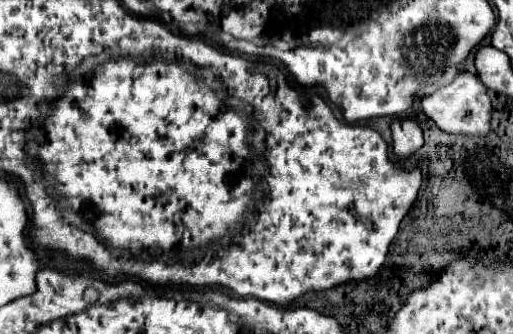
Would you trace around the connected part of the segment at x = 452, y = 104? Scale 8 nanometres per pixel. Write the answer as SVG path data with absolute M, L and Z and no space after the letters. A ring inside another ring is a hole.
M444 66L442 76L436 80L436 84L430 86L426 90L426 94L419 96L424 97L422 98L424 114L428 118L432 118L440 126L440 130L444 130L448 134L466 134L466 136L488 134L492 104L490 104L486 86L472 72L468 72L468 70L458 72L458 66Z

